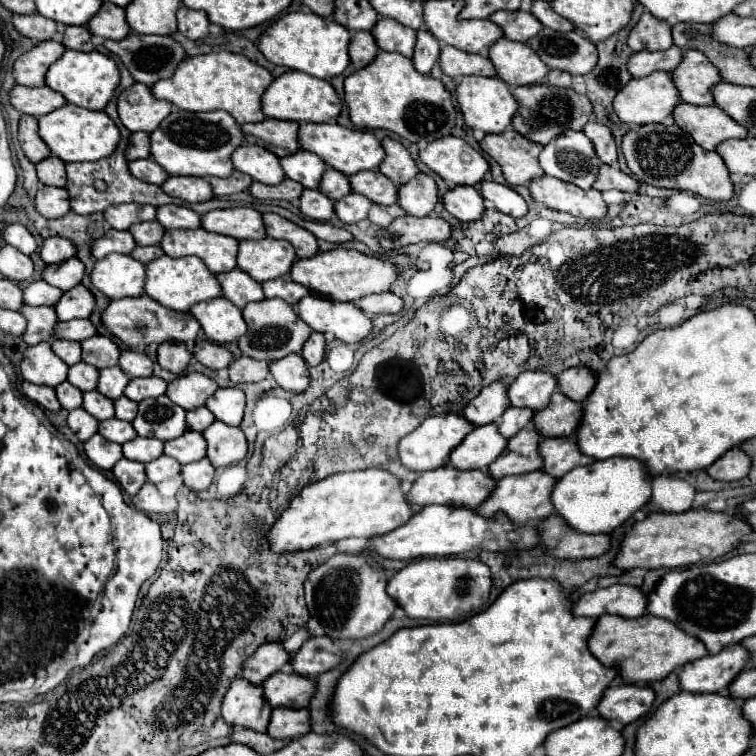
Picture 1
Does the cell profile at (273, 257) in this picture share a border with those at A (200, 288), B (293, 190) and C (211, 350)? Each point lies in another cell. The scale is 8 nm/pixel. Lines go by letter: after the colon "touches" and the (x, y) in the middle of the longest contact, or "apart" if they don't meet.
A: apart
B: apart
C: apart

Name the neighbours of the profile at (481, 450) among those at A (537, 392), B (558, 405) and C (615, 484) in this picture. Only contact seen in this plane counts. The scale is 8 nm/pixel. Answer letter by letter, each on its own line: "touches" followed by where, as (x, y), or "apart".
A: apart
B: apart
C: apart

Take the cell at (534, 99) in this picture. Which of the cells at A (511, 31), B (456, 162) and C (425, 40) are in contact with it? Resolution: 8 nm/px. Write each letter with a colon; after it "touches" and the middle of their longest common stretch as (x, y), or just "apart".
A: apart
B: apart
C: apart

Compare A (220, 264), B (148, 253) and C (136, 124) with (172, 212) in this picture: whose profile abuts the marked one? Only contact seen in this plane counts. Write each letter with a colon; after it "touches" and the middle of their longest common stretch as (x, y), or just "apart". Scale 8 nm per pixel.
A: touches (183, 228)
B: apart
C: apart

